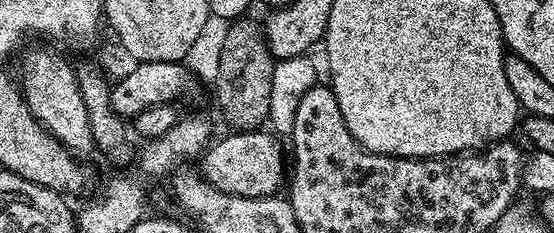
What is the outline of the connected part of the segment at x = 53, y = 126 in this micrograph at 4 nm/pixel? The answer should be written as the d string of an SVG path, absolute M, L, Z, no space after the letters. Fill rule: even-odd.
M33 48L21 60L21 72L25 75L23 95L31 114L46 128L64 148L74 154L94 151L91 126L88 124L87 108L80 94L74 65L60 60L49 48Z

